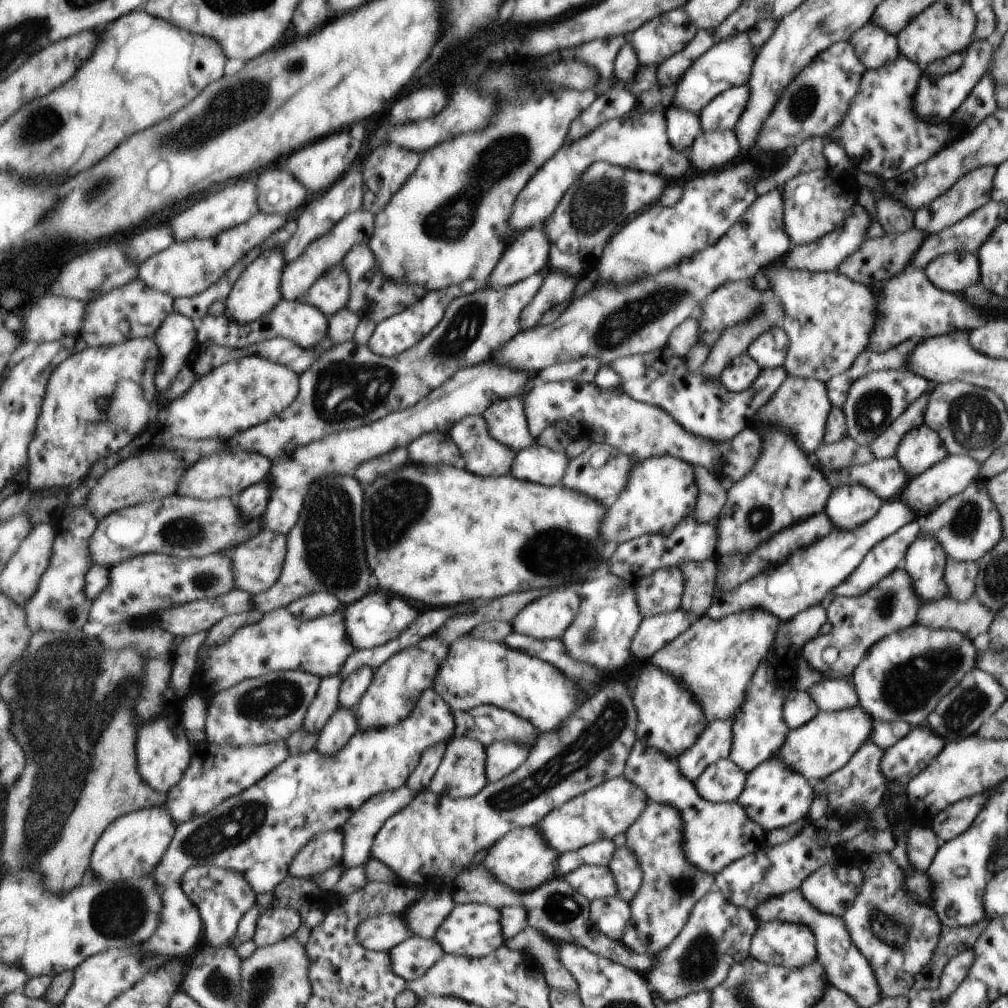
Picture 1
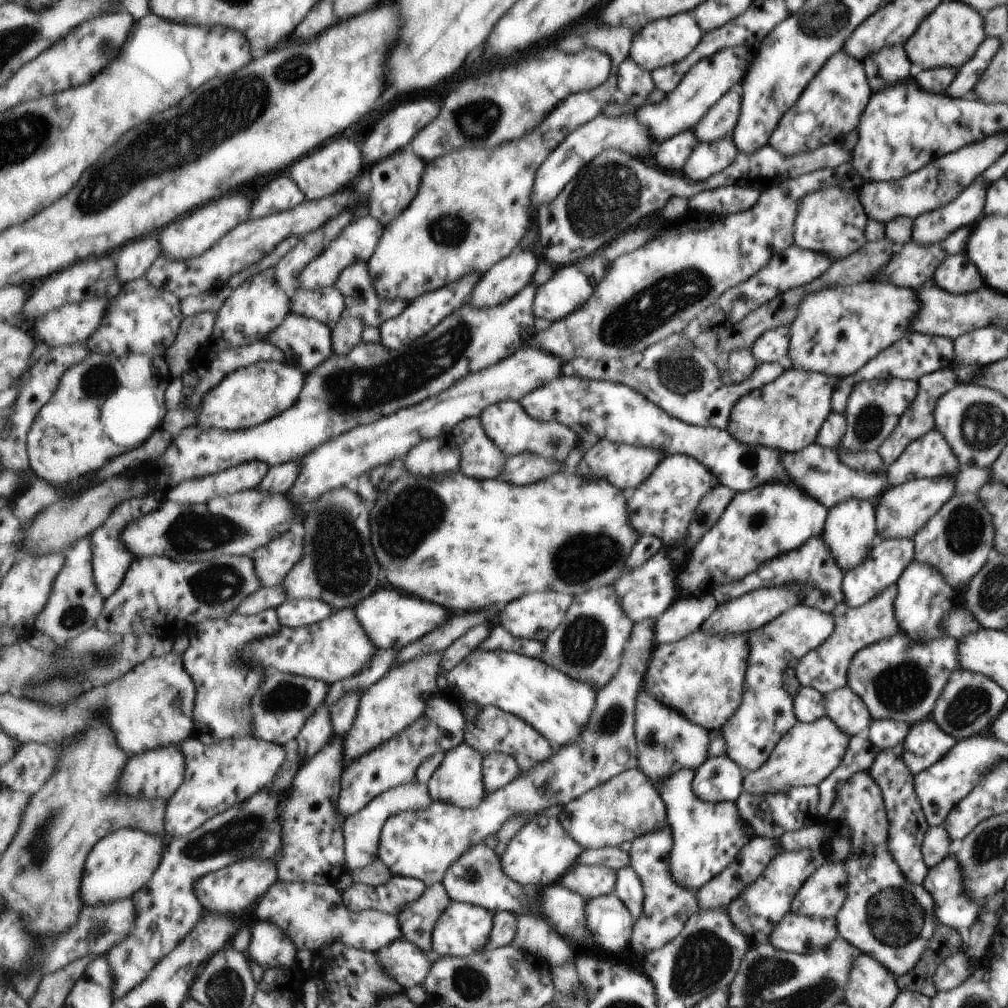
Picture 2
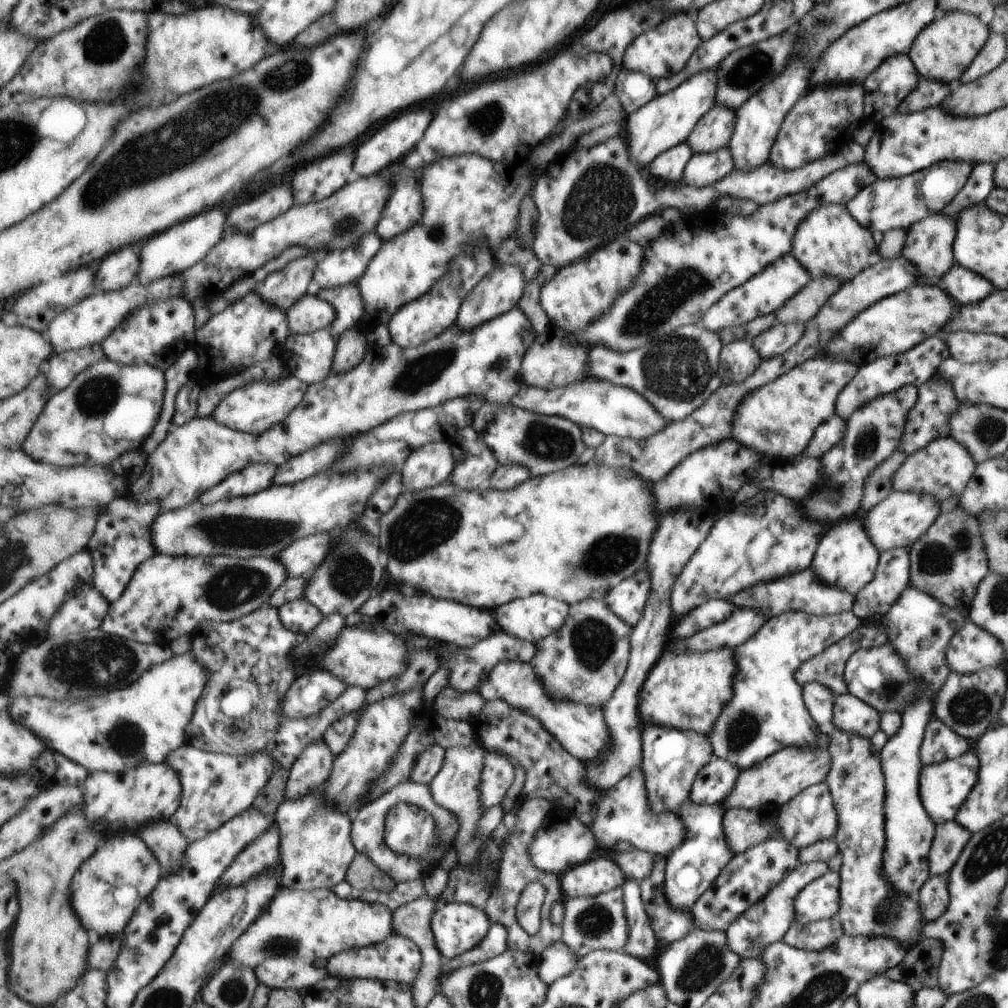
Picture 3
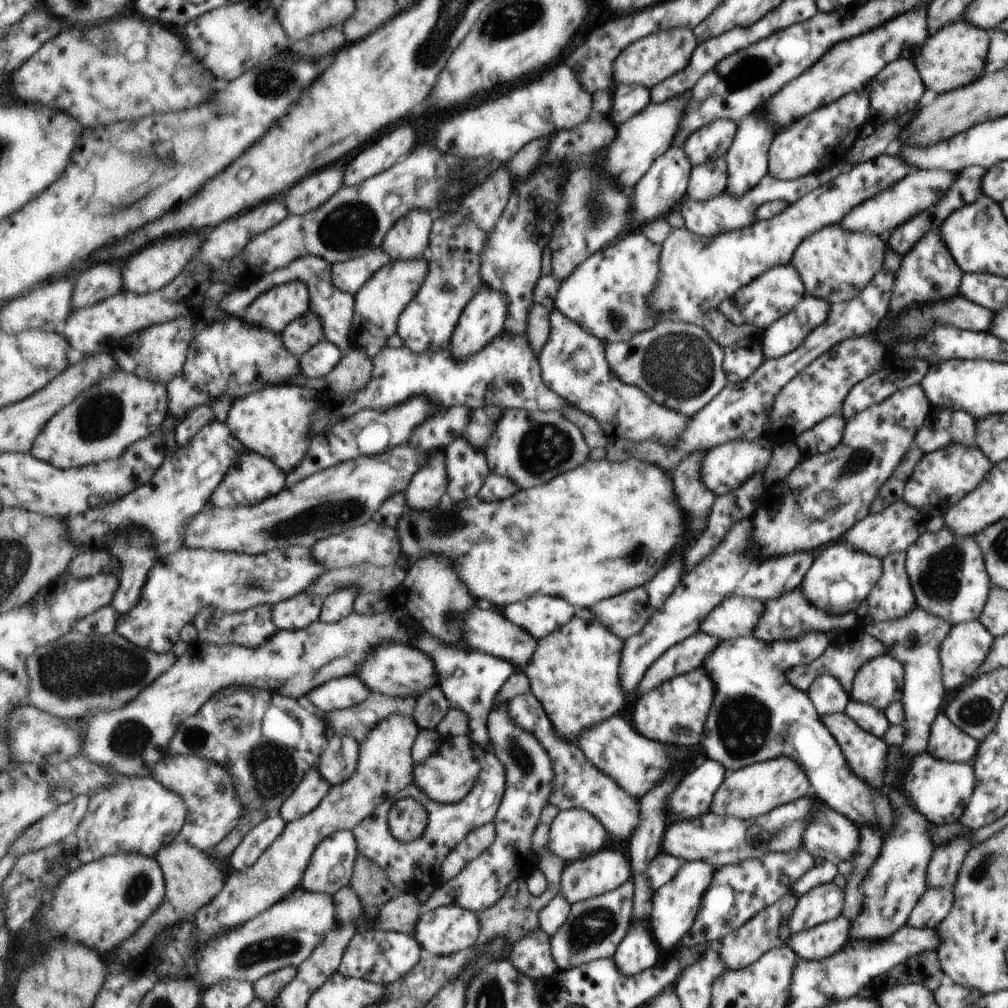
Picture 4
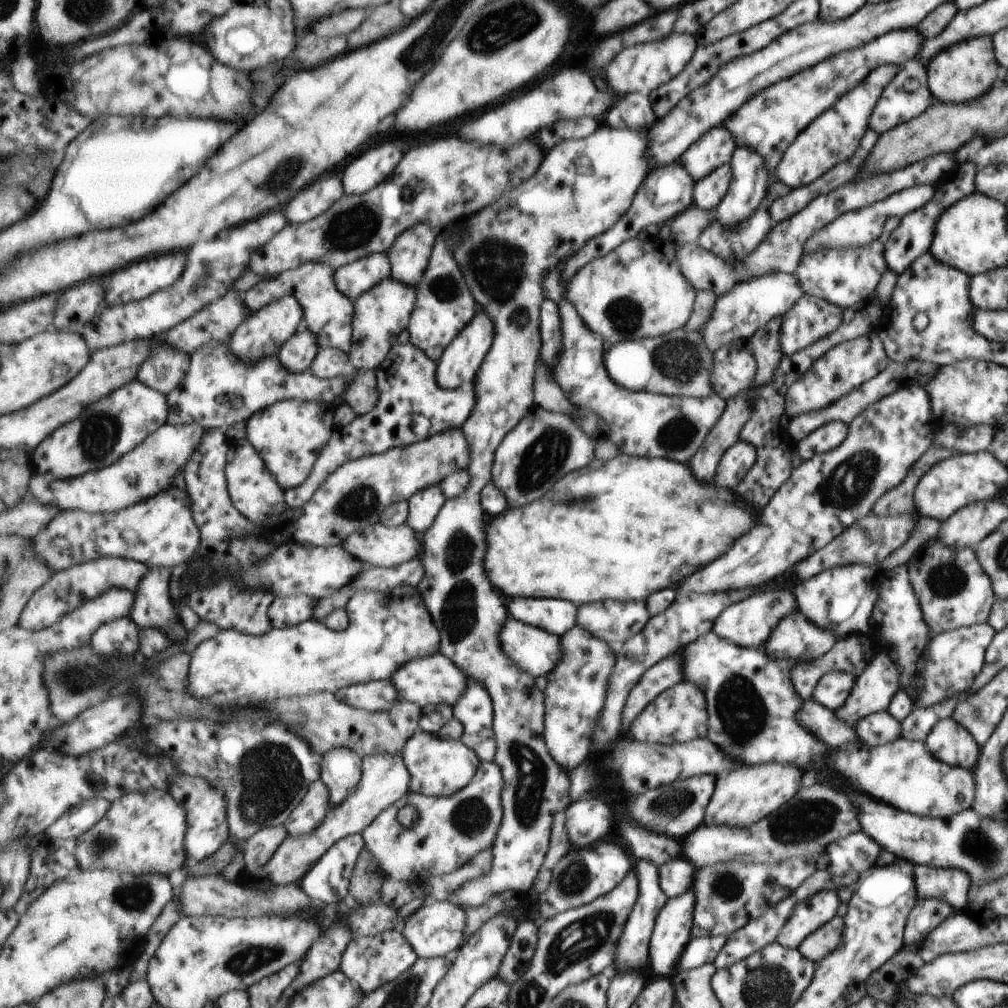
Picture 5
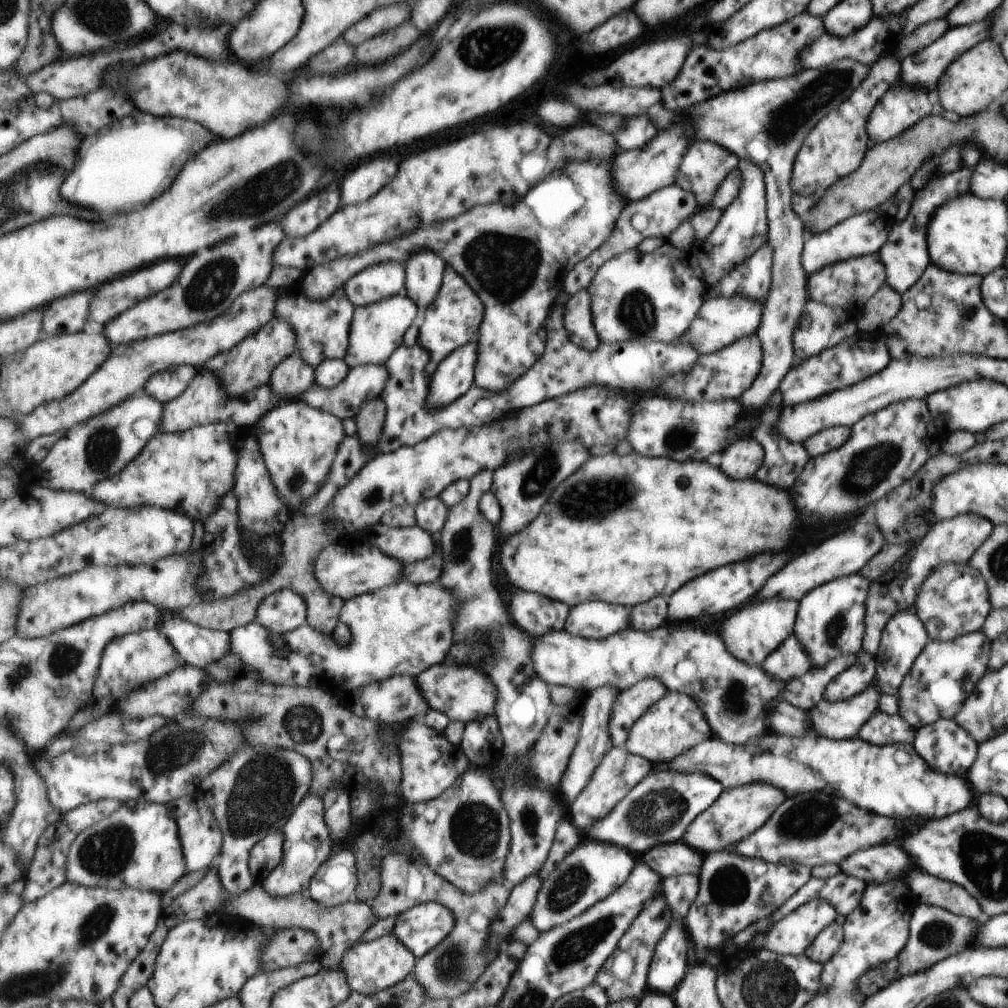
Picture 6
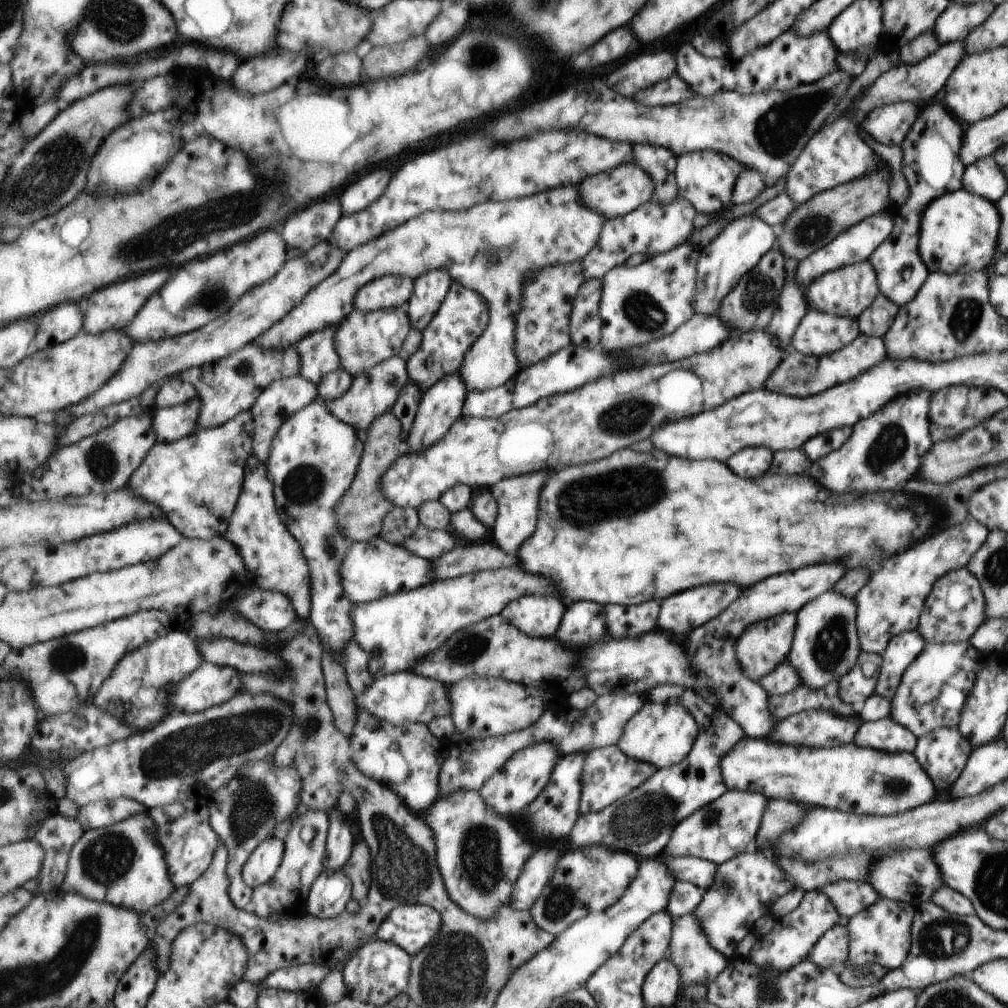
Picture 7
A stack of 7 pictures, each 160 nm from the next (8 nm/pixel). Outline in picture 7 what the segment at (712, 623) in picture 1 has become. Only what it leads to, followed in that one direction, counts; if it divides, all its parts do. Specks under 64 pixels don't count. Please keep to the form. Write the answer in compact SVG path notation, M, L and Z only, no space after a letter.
M647 701L629 720L616 746L626 758L651 764L656 770L665 769L688 757L698 734L699 726L695 718L683 705Z

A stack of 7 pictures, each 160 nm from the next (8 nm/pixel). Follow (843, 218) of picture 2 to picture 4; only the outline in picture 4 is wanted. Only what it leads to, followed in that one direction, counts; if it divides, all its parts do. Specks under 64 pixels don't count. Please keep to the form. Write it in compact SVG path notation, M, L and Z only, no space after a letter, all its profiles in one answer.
M824 226L805 238L792 255L791 264L803 281L804 292L828 303L840 303L855 298L881 270L887 246L877 234L849 233L843 226Z

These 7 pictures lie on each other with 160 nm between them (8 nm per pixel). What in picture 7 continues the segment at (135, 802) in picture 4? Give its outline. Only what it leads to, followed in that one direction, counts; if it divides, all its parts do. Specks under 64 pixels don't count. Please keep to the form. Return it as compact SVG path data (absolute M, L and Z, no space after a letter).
M139 812L110 827L86 831L73 848L68 874L61 887L67 892L81 892L91 900L105 900L136 909L141 915L165 902L176 890L176 885L151 814Z

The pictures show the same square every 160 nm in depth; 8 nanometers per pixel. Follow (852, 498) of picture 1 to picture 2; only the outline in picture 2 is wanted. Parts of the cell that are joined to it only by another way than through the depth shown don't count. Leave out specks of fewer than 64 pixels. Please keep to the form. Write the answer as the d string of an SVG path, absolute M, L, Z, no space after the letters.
M851 499L837 504L837 508L829 510L829 524L825 524L825 532L821 532L821 536L825 536L825 546L831 553L834 563L843 573L859 567L871 554L878 540L874 503Z

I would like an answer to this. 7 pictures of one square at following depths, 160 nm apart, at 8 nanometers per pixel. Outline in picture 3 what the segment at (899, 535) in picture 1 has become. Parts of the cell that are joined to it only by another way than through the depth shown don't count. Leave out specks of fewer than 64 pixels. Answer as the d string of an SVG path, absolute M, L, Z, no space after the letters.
M896 548L879 552L879 563L876 566L875 575L859 592L854 594L855 600L850 611L859 620L867 619L876 613L884 615L900 598L900 594L908 586L909 578L911 578L911 568L908 550Z

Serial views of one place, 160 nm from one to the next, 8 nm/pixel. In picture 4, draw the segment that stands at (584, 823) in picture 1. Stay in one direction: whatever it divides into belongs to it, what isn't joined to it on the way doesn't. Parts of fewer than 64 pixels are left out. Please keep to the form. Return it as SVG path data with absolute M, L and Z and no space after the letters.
M810 791L801 799L782 804L757 819L736 819L717 816L711 812L699 818L673 821L667 825L661 840L661 851L681 861L705 861L713 870L747 859L762 857L765 853L784 853L802 846L802 836L812 818L814 800Z

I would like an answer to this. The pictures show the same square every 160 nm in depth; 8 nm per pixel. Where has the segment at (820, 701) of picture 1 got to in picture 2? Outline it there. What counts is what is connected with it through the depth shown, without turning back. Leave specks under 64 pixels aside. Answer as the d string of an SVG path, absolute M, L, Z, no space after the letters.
M849 687L838 688L822 696L824 714L850 737L870 725L871 718L865 703Z

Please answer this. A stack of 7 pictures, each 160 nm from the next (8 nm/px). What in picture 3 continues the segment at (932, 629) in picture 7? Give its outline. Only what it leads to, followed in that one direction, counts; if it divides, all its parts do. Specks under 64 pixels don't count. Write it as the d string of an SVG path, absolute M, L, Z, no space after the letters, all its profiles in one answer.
M956 502L949 503L942 507L932 526L908 548L911 568L908 586L935 597L942 605L962 615L971 606L976 588L989 571L977 518L965 513Z

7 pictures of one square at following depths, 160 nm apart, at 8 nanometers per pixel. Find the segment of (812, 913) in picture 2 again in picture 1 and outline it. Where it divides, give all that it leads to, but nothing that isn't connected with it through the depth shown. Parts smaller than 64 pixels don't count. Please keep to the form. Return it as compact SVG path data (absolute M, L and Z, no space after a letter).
M843 855L806 876L799 890L803 898L817 910L840 917L855 902L861 881L858 872L846 863Z

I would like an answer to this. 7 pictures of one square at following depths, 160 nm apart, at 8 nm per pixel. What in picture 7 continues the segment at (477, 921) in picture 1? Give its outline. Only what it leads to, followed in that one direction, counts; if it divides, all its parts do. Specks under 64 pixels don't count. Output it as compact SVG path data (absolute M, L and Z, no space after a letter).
M397 906L381 924L375 938L400 945L415 957L433 945L443 923L444 918L431 906Z

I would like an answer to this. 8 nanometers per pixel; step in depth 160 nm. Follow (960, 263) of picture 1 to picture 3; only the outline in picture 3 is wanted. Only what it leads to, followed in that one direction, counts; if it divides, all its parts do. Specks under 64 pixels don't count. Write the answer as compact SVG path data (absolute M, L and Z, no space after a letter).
M957 264L941 276L936 285L961 305L979 302L995 291L995 286L985 277Z

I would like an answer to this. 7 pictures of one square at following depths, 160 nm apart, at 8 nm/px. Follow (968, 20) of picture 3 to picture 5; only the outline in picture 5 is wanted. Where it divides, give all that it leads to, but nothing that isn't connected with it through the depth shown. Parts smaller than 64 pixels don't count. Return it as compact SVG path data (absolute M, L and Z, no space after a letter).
M980 36L961 41L935 55L927 64L928 88L932 97L941 103L970 103L983 96L997 80L997 64L993 58L991 38Z

